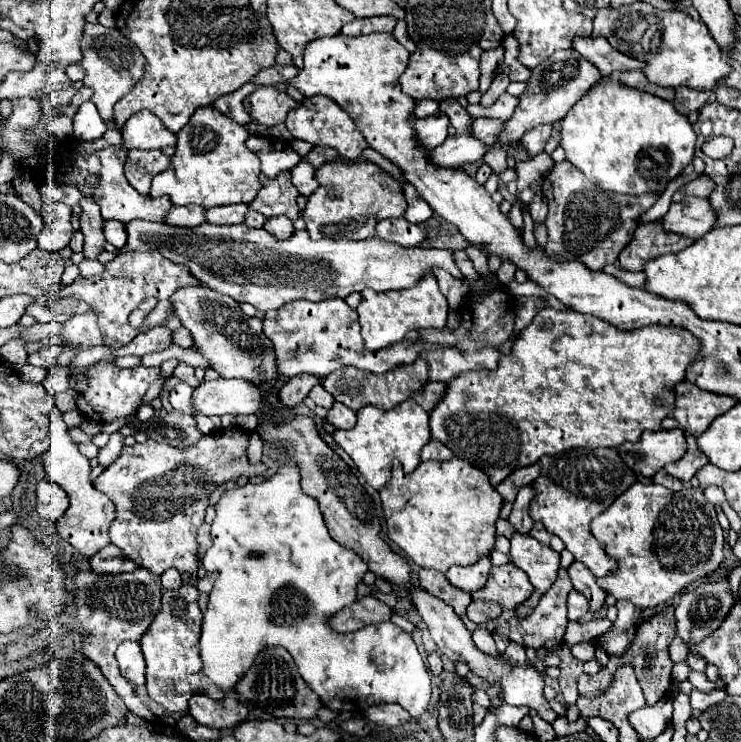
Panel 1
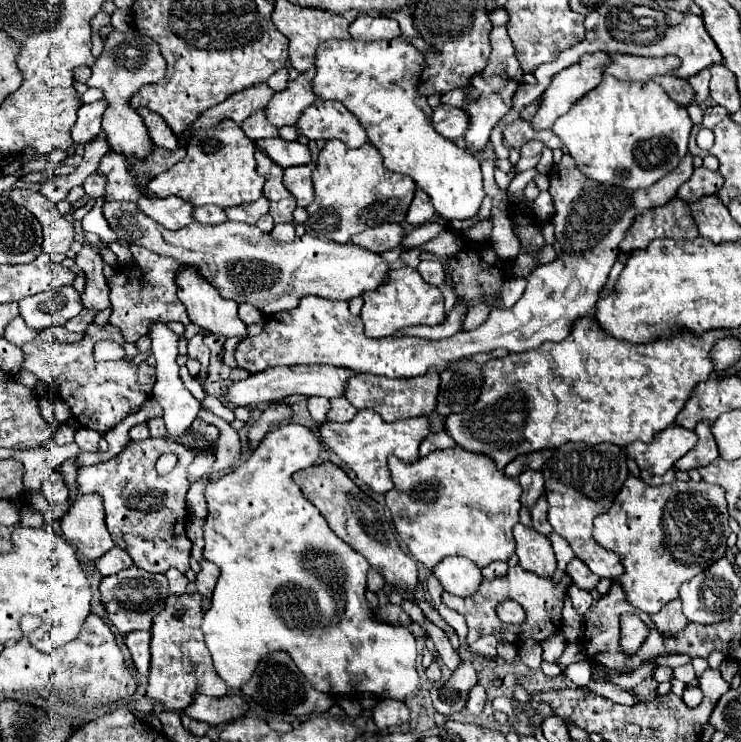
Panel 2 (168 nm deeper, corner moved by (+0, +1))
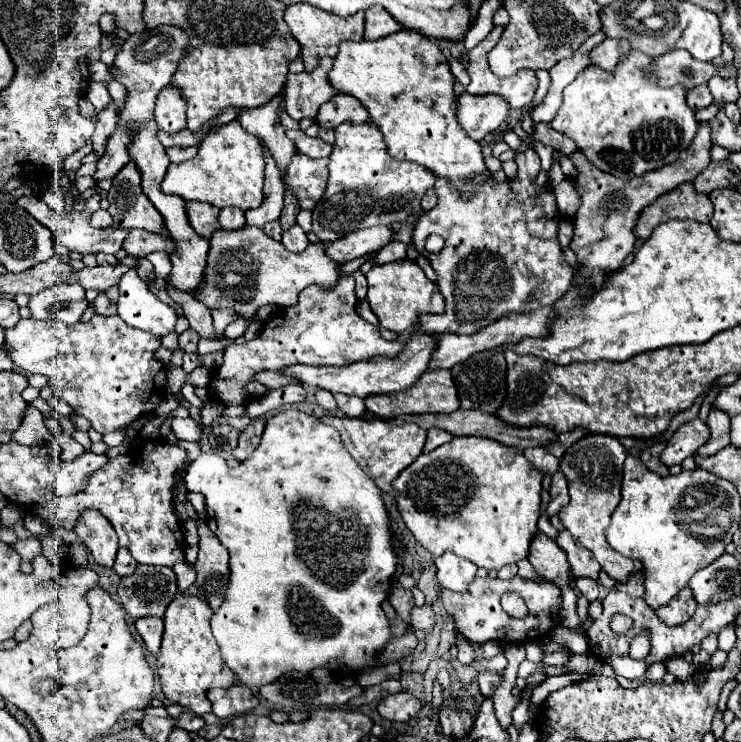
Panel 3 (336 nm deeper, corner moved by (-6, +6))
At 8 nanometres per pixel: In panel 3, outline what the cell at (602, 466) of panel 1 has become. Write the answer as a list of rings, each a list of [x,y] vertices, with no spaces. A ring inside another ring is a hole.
[[[592,434],[578,440],[566,450],[566,454],[560,460],[560,468],[566,474],[570,486],[570,502],[560,510],[560,522],[582,546],[594,552],[602,570],[606,570],[608,576],[616,582],[624,582],[630,574],[642,570],[642,564],[638,560],[626,558],[620,552],[612,550],[604,536],[604,528],[610,524],[610,514],[620,502],[624,460],[626,448],[614,436],[606,434]]]

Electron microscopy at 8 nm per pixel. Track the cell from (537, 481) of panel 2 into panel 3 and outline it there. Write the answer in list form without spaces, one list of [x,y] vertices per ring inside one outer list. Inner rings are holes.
[[[526,448],[524,450],[524,456],[530,460],[530,464],[534,468],[538,468],[540,472],[548,472],[548,474],[554,474],[558,470],[558,458],[554,454],[550,454],[546,448]]]

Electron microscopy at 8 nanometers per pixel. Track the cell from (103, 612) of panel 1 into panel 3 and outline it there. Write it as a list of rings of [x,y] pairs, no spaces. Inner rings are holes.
[[[138,564],[134,574],[120,580],[118,596],[124,610],[132,618],[162,618],[168,604],[176,596],[176,590],[176,574],[172,572],[172,568]]]

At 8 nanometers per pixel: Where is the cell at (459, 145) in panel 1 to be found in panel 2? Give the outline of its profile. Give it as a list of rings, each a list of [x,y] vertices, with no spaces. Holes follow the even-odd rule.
[[[494,27],[492,33],[490,33],[490,43],[492,43],[492,53],[490,53],[488,65],[486,65],[486,69],[482,73],[476,73],[474,79],[472,79],[474,93],[478,93],[474,97],[474,101],[466,103],[466,93],[468,93],[466,89],[448,91],[440,99],[442,105],[454,105],[454,107],[460,107],[460,109],[466,111],[466,115],[470,119],[470,125],[468,125],[468,129],[464,133],[464,141],[466,141],[466,149],[472,151],[472,153],[480,153],[490,143],[490,131],[510,111],[512,95],[518,89],[518,85],[522,81],[522,73],[524,73],[520,63],[518,63],[518,59],[514,57],[514,45],[512,45],[512,41],[508,37],[506,27]]]

